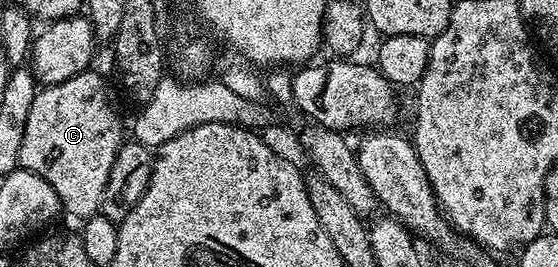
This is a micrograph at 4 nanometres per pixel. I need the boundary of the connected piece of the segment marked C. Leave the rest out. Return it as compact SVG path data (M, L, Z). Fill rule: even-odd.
M90 69L79 73L75 77L71 77L67 81L59 81L55 85L50 87L42 86L40 90L36 92L34 100L31 103L30 113L27 116L27 125L23 134L23 143L19 146L19 167L20 170L30 171L33 176L40 182L51 185L51 189L55 193L55 197L59 197L61 202L61 210L67 216L74 215L78 221L84 221L91 218L91 216L98 214L101 209L101 202L103 201L103 189L107 189L107 177L111 177L111 165L115 163L115 153L119 153L123 142L123 136L121 136L121 119L117 116L115 108L109 104L109 91L105 88L105 83L95 73L96 70Z

